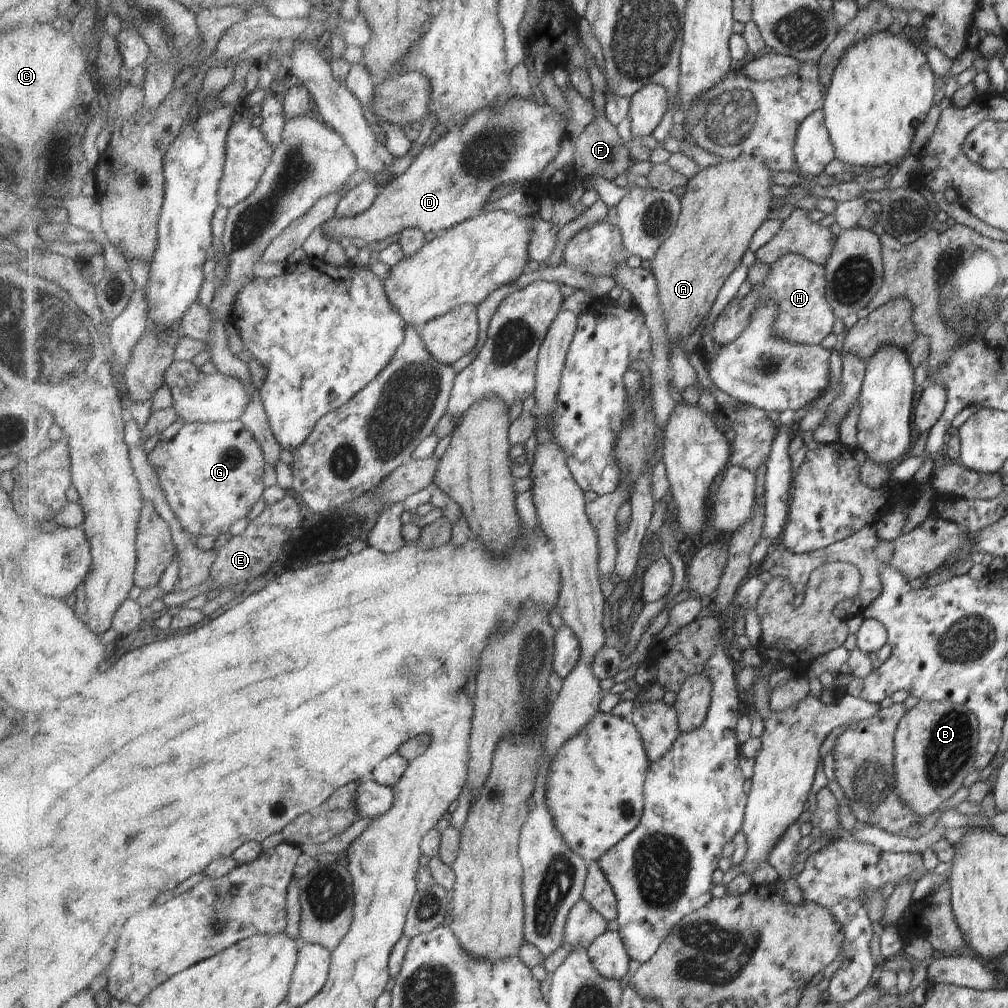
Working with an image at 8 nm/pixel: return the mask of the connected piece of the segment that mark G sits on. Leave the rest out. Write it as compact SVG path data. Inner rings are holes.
M243 421L184 424L173 438L158 441L147 455L158 474L169 506L193 540L199 536L219 536L221 532L227 532L237 520L251 512L265 492L266 455Z

